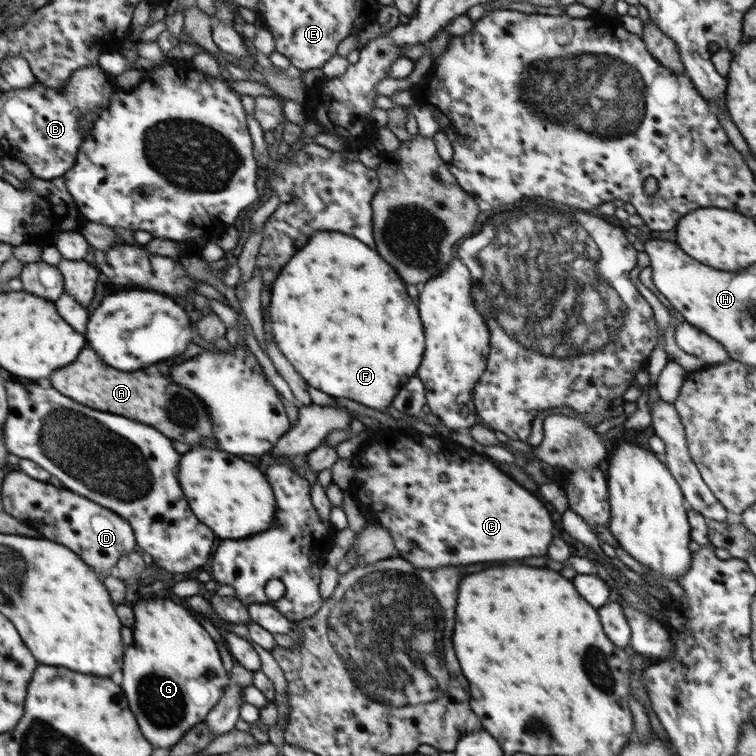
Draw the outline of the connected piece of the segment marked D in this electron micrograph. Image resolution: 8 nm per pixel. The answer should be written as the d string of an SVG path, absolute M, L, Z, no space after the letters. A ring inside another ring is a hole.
M12 471L4 476L2 504L10 516L38 526L38 530L42 528L44 538L70 548L88 566L92 566L101 578L112 574L115 563L136 548L133 527L116 512L74 491L61 490L22 471Z

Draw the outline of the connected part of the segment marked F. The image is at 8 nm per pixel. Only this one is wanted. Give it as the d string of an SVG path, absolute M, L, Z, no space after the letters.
M316 232L316 234L312 234L308 244L290 258L290 262L284 266L280 278L272 284L270 318L272 318L272 332L274 332L274 340L276 340L278 348L284 352L284 356L292 362L292 366L300 372L300 376L312 388L318 388L318 390L334 396L334 398L350 398L350 400L362 402L362 404L386 414L389 414L388 406L390 406L392 398L396 396L396 392L400 390L400 386L404 386L408 382L408 378L416 374L416 368L420 366L422 352L424 352L424 328L422 328L422 322L418 316L418 306L408 296L404 282L400 286L400 276L370 246L366 246L360 240L350 238L346 234L338 234L338 232Z

